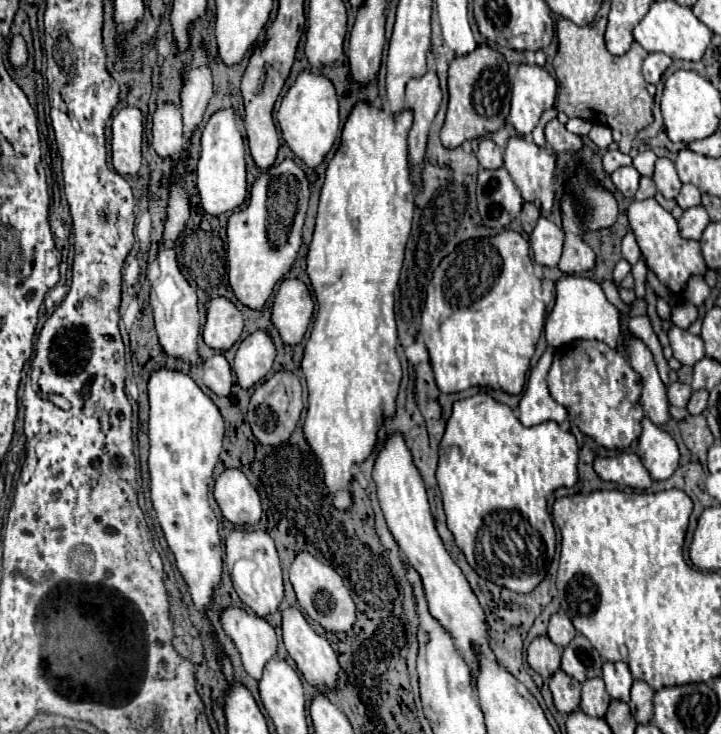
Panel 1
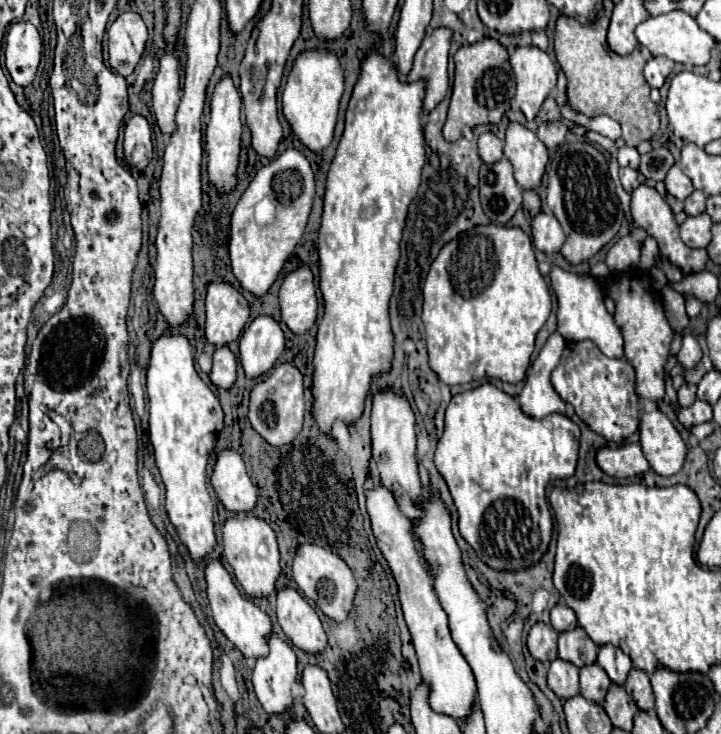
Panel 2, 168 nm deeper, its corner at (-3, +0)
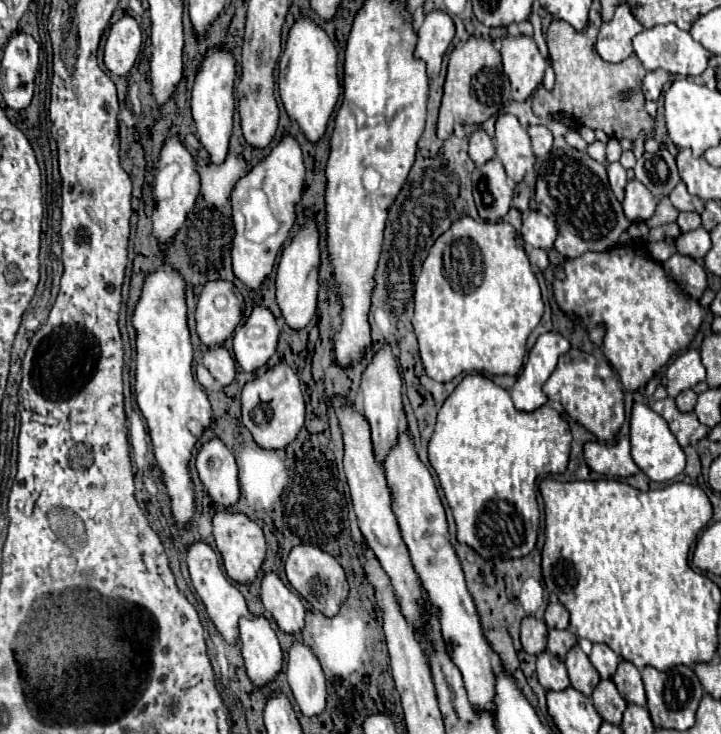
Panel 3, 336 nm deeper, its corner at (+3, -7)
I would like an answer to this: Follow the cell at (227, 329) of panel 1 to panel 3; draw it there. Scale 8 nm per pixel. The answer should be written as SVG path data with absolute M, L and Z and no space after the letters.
M208 281L196 305L196 331L206 347L220 347L242 321L242 305L228 281Z

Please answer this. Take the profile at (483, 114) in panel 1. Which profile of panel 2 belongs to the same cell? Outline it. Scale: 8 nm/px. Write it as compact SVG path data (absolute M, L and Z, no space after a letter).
M484 38L480 42L460 46L454 54L454 62L454 90L450 98L448 118L444 124L444 138L448 142L456 142L462 136L464 126L474 128L480 124L498 124L504 112L510 108L510 100L516 92L516 78L508 62L508 52L494 38Z

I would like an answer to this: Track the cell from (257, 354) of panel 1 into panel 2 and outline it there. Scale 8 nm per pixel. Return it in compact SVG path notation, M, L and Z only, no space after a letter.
M272 316L254 318L240 336L240 362L248 378L266 374L284 352L284 332Z

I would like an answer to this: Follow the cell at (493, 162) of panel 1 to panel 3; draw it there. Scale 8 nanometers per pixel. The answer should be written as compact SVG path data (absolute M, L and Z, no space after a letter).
M478 129L470 135L470 151L468 153L476 165L484 165L486 161L490 161L496 155L492 139L482 129Z

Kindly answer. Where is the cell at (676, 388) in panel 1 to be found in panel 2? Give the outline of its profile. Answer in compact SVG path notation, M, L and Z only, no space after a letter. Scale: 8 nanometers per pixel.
M684 382L678 390L678 404L686 408L686 406L692 406L694 400L696 400L696 384Z

